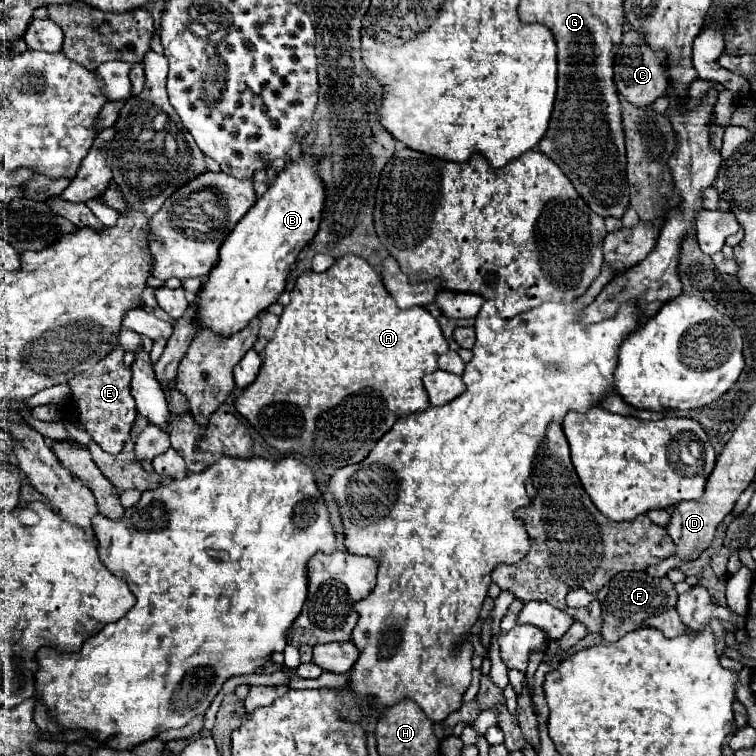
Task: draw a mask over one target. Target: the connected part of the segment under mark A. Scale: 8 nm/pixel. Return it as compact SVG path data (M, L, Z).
M348 254L348 256L340 258L340 260L336 260L332 264L332 268L322 272L322 274L304 272L296 280L296 286L290 292L290 298L292 300L284 308L284 314L280 316L280 324L278 324L272 340L268 342L268 346L264 350L260 374L256 376L256 380L250 386L246 386L242 390L240 396L236 396L234 406L256 428L256 432L266 440L266 444L276 448L282 454L300 456L300 460L304 460L304 464L308 464L312 468L320 468L320 470L336 470L336 468L344 468L348 464L358 464L370 454L372 446L394 426L394 422L400 416L408 416L408 414L426 410L430 406L428 394L426 394L426 390L422 386L422 378L426 374L438 370L438 358L444 352L448 352L448 342L446 342L446 338L444 338L444 334L440 330L438 320L426 308L416 306L416 308L400 310L396 306L396 302L392 300L392 296L386 292L380 274L366 260L362 260L362 258L358 258L354 254Z

